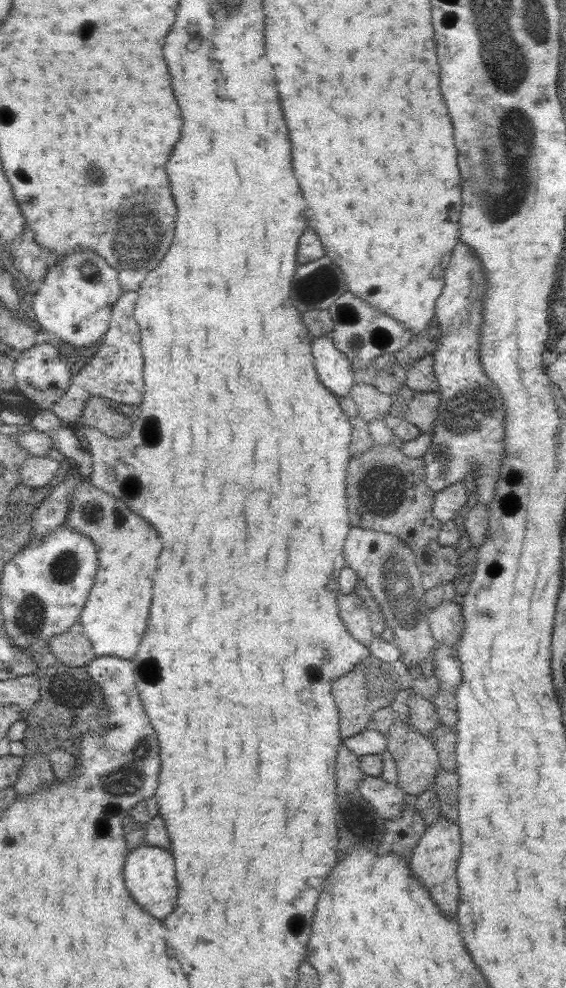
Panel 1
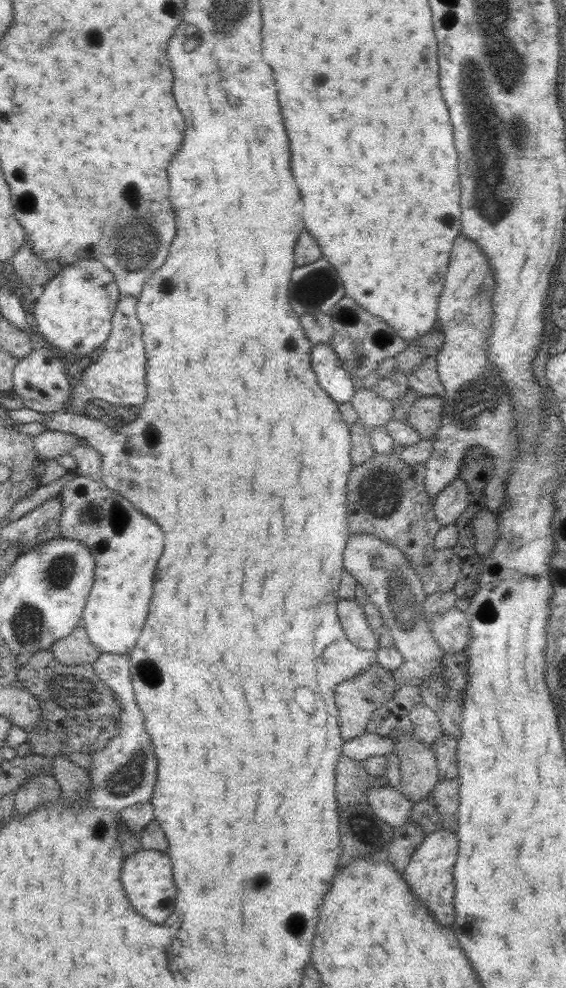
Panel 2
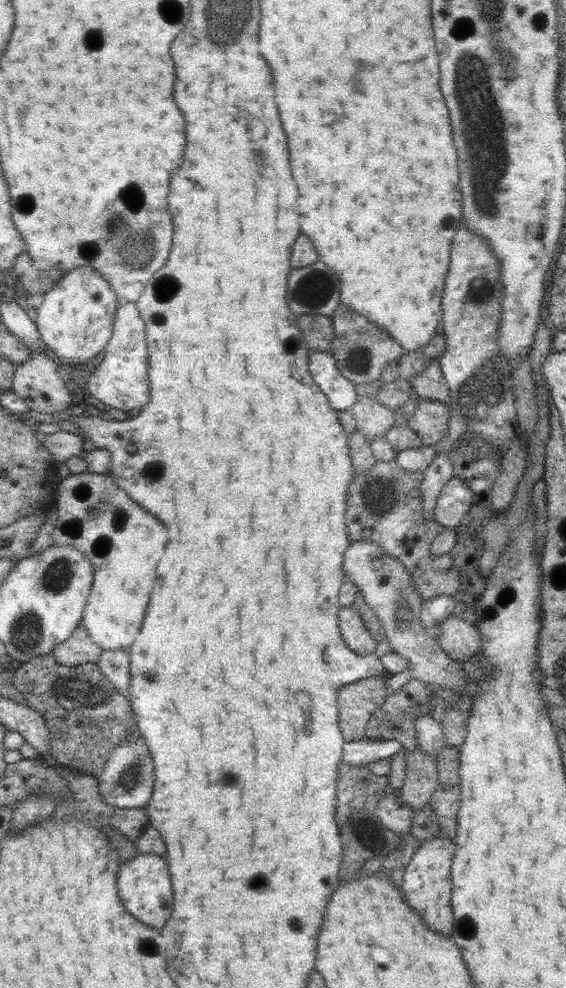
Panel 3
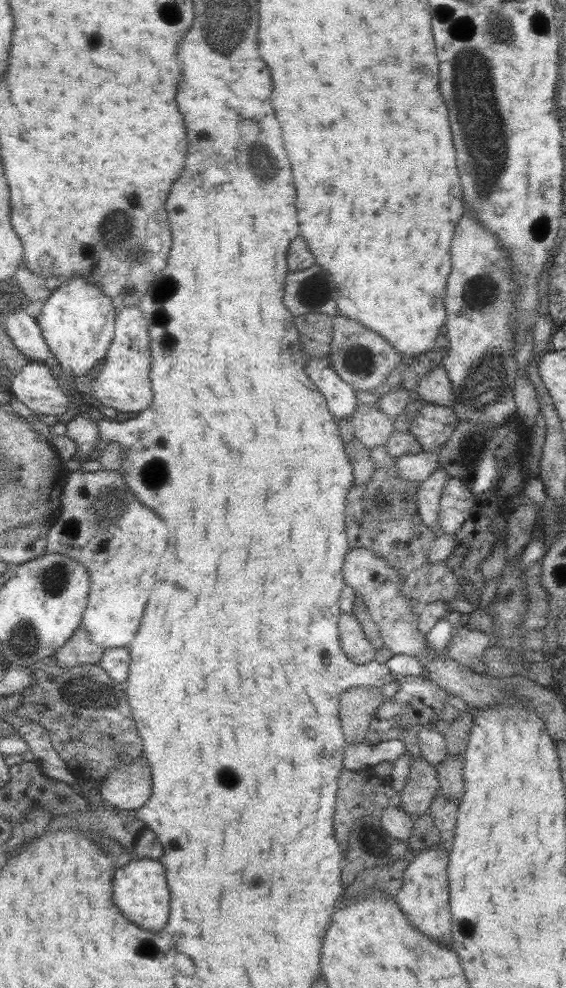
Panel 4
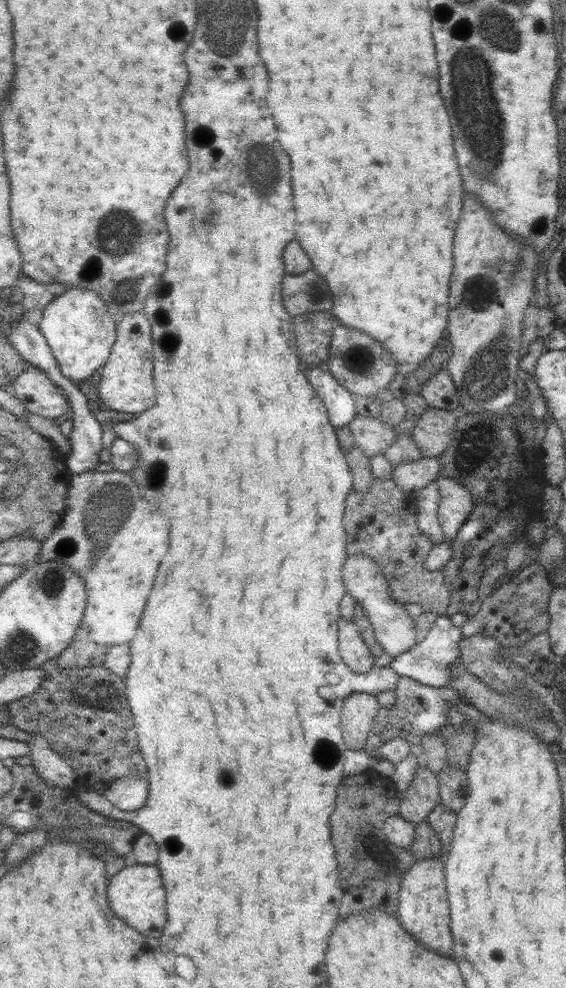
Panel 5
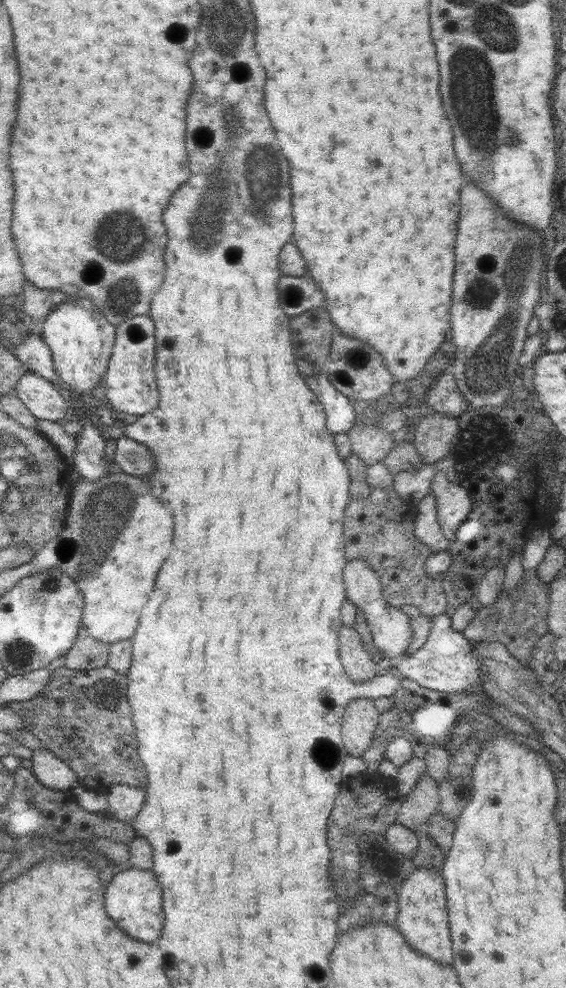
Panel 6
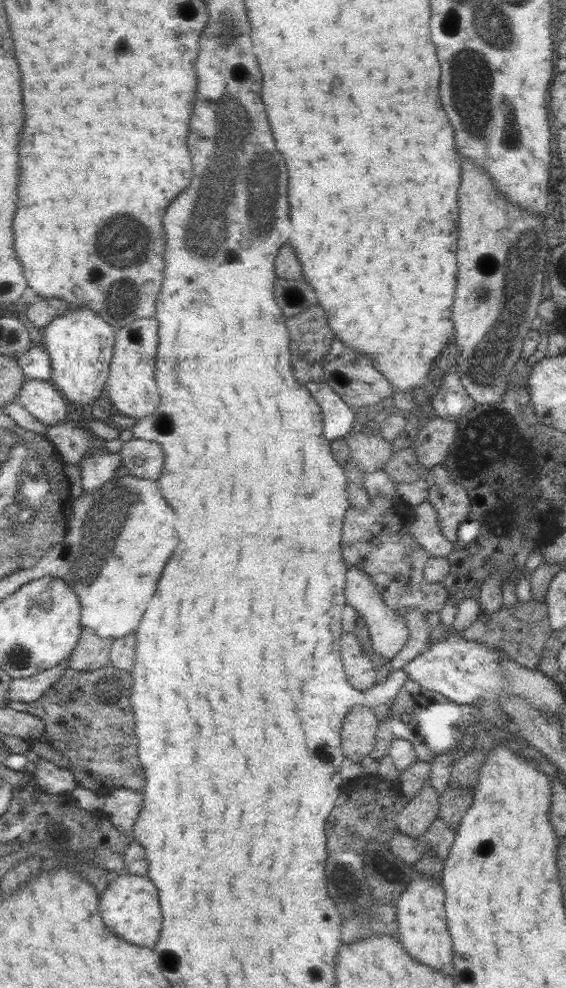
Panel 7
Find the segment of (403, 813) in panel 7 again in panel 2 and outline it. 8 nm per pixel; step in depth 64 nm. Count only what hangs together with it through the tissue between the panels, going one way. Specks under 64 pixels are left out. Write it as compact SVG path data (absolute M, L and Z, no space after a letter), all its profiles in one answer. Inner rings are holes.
M401 736L401 740L393 740L393 754L399 760L401 778L397 790L405 794L413 804L427 798L435 784L439 782L437 760L425 742L415 736Z

